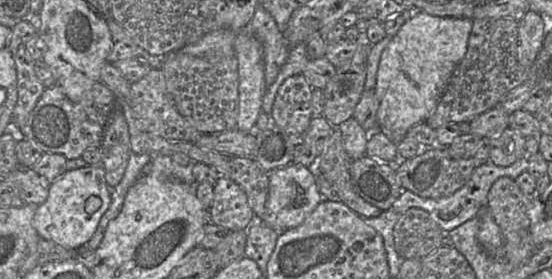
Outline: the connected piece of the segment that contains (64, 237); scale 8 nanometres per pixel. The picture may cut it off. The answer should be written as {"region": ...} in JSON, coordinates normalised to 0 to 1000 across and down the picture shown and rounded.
{"region":[[[185,588],[120,609],[92,656],[87,706],[80,728],[69,735],[58,806],[74,857],[139,896],[168,849],[199,731],[201,674],[190,645]]]}

